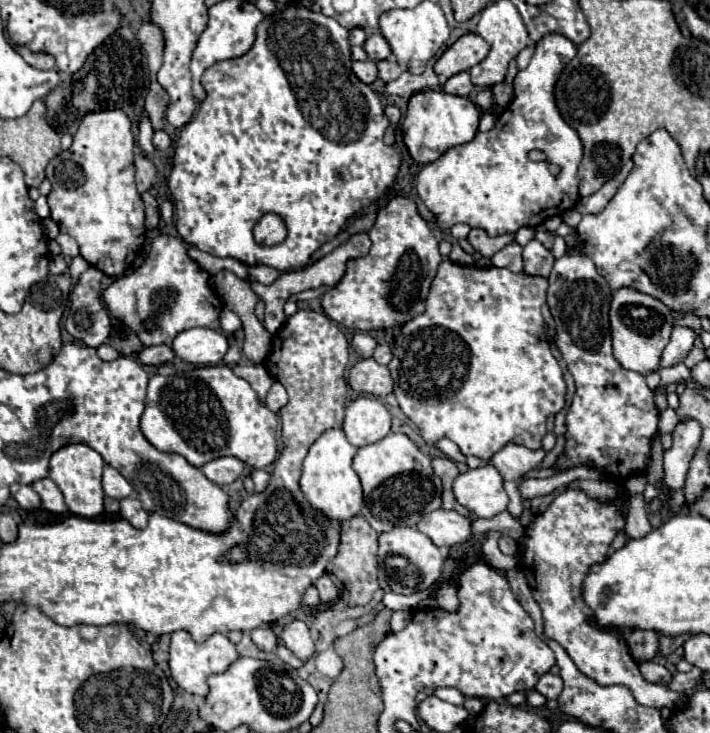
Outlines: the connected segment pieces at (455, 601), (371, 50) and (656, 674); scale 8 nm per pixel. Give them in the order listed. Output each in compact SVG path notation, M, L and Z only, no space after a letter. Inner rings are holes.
M443 582L439 588L437 588L437 594L435 594L435 600L439 602L439 606L447 612L457 612L459 610L459 598L457 598L457 590L453 584L449 582Z
M371 34L371 36L367 38L367 42L363 44L363 48L365 48L369 60L373 60L373 62L387 60L387 58L391 58L391 54L393 54L393 52L391 52L391 46L389 46L389 42L385 40L383 34Z
M653 660L641 662L641 674L647 682L653 682L653 684L669 684L671 682L671 672Z

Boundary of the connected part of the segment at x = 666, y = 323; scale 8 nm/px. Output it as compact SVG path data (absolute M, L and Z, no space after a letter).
M619 288L617 292L613 292L609 318L611 318L613 354L619 360L619 364L643 376L657 372L661 366L661 354L669 344L671 330L675 326L671 310L663 302L657 302L647 294L641 294L631 288Z

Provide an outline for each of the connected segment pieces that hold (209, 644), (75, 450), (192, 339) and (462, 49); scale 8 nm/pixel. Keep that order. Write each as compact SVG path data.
M177 630L171 634L169 670L171 670L173 680L189 694L207 696L209 694L207 676L217 674L217 672L225 672L229 668L229 664L233 664L237 658L239 658L239 654L235 650L235 644L231 644L231 640L225 634L213 634L205 642L195 642L187 630Z
M69 444L57 450L49 462L49 478L59 486L65 496L65 504L71 514L95 518L103 512L103 488L101 488L101 472L103 472L103 458L89 448L87 444Z
M193 328L177 334L171 348L175 354L191 364L219 364L227 354L229 340L223 332L211 328Z
M465 34L449 46L435 62L435 72L447 78L479 64L489 52L489 44L479 34Z

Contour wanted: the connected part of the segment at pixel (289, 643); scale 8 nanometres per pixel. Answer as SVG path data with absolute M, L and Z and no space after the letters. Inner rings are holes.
M293 620L281 632L281 642L303 662L307 662L315 654L315 644L309 636L309 628L301 620Z

